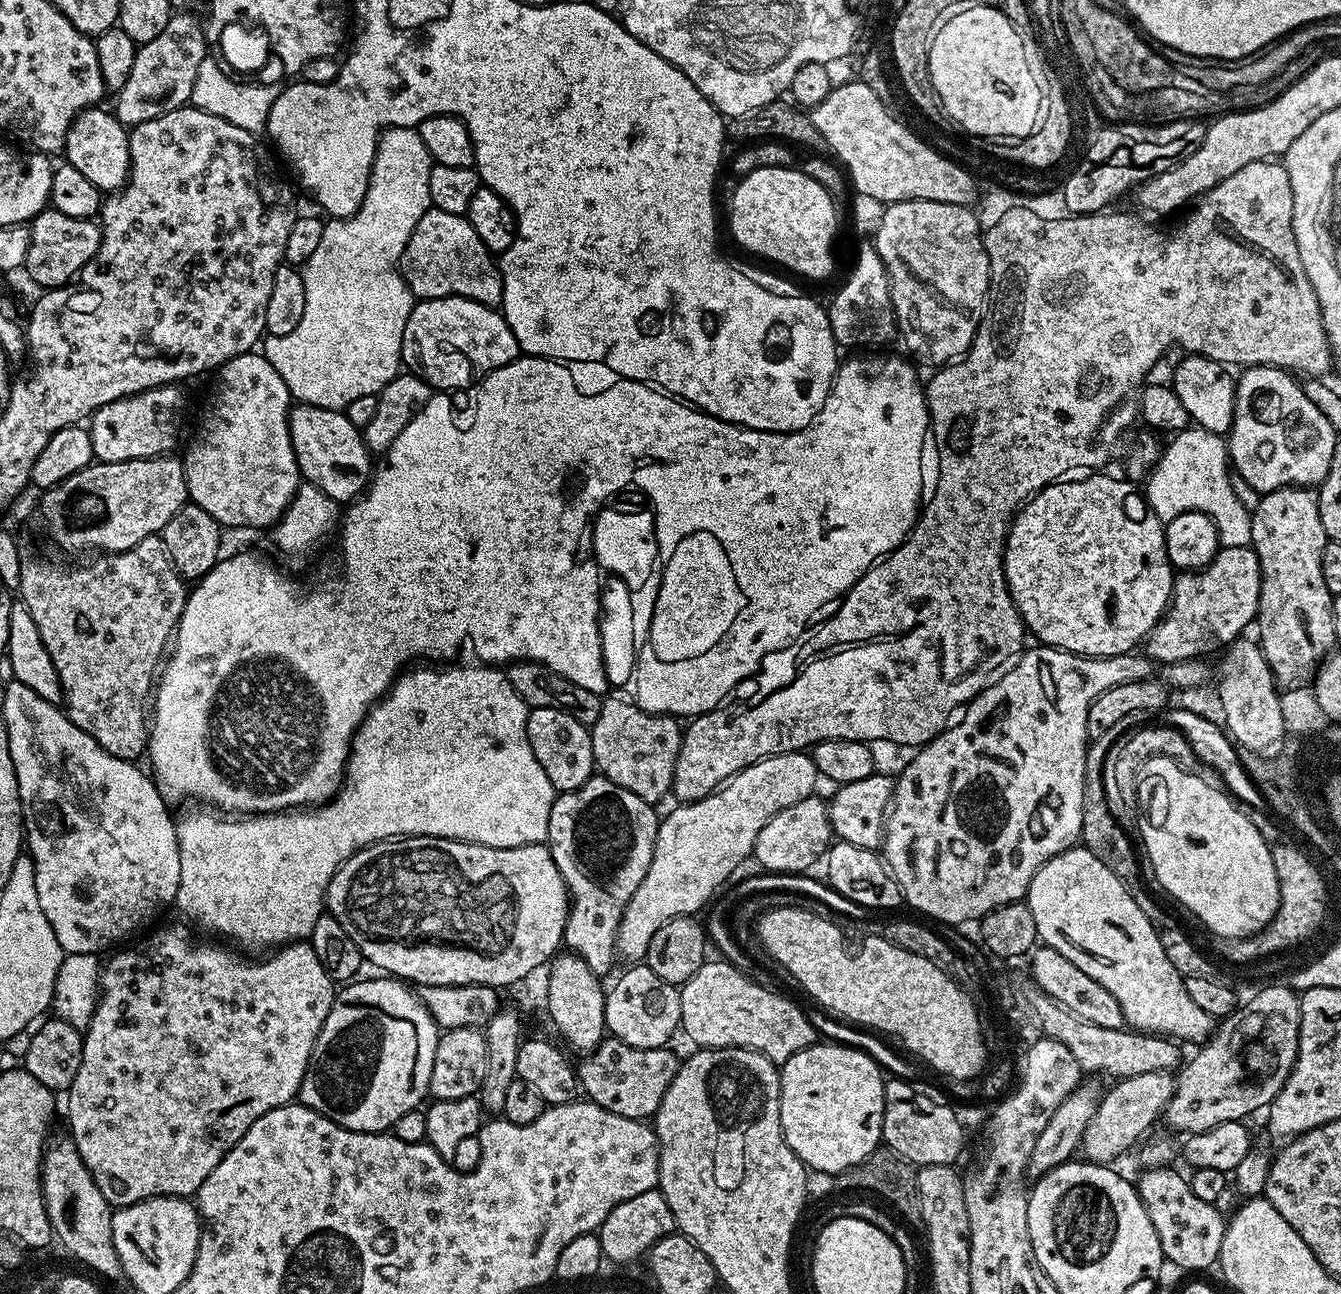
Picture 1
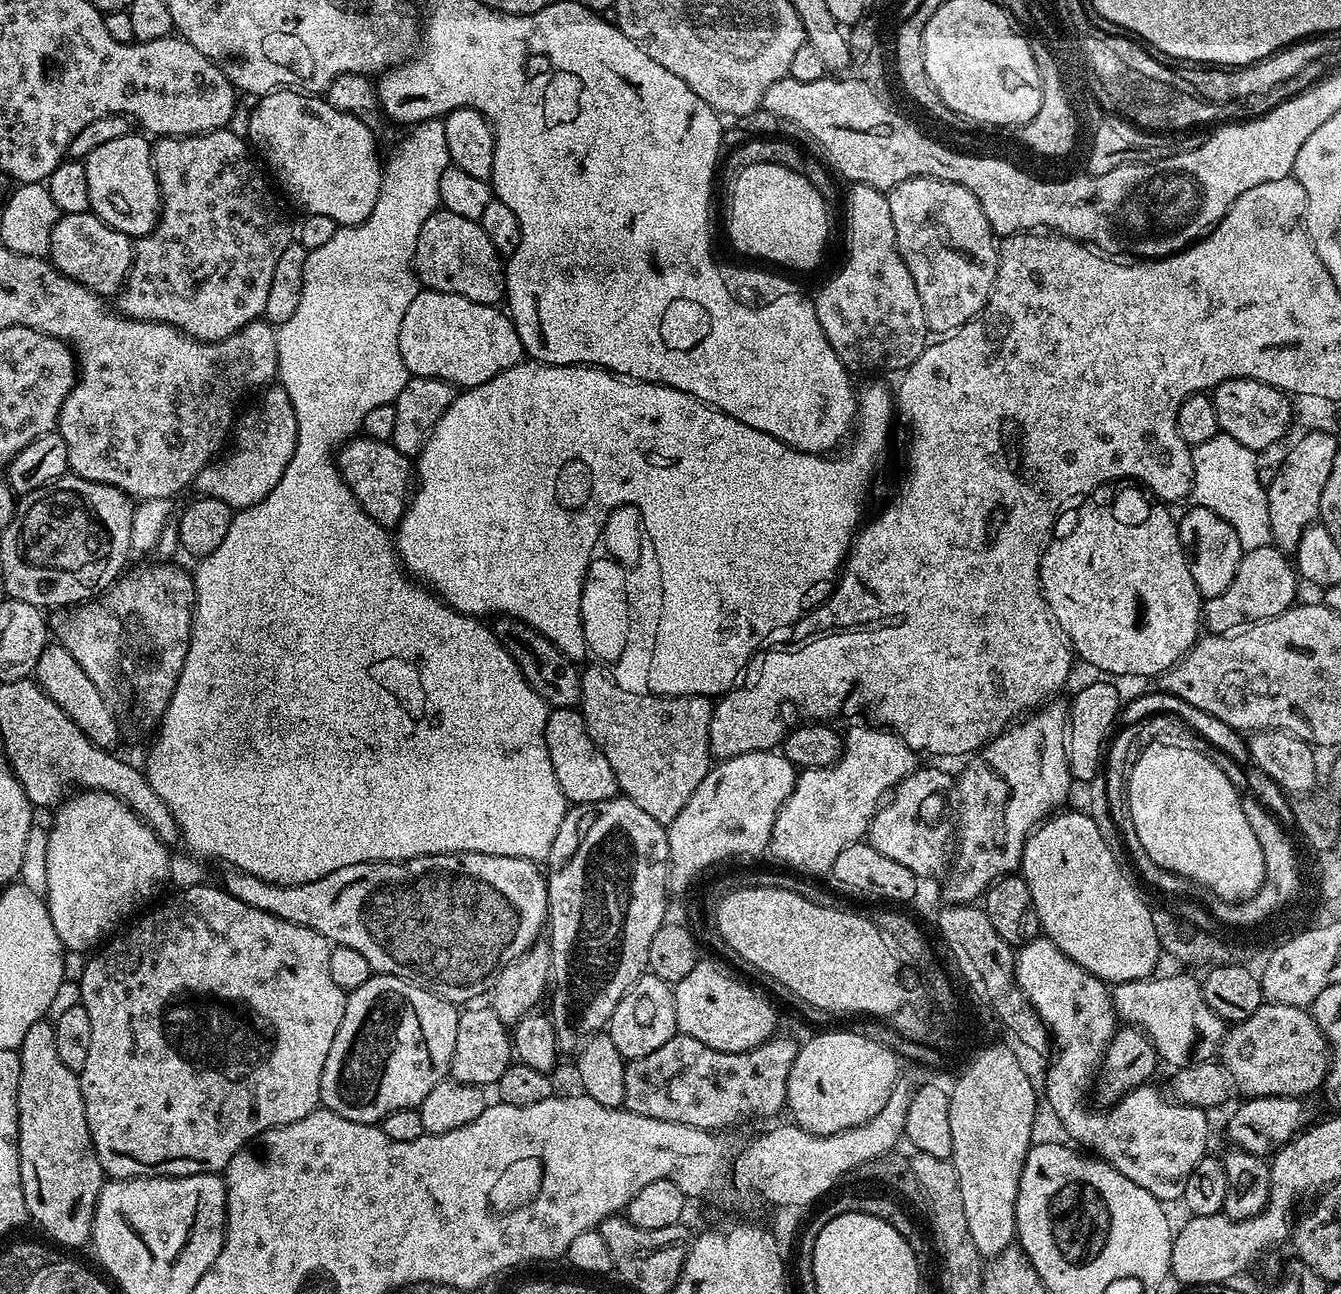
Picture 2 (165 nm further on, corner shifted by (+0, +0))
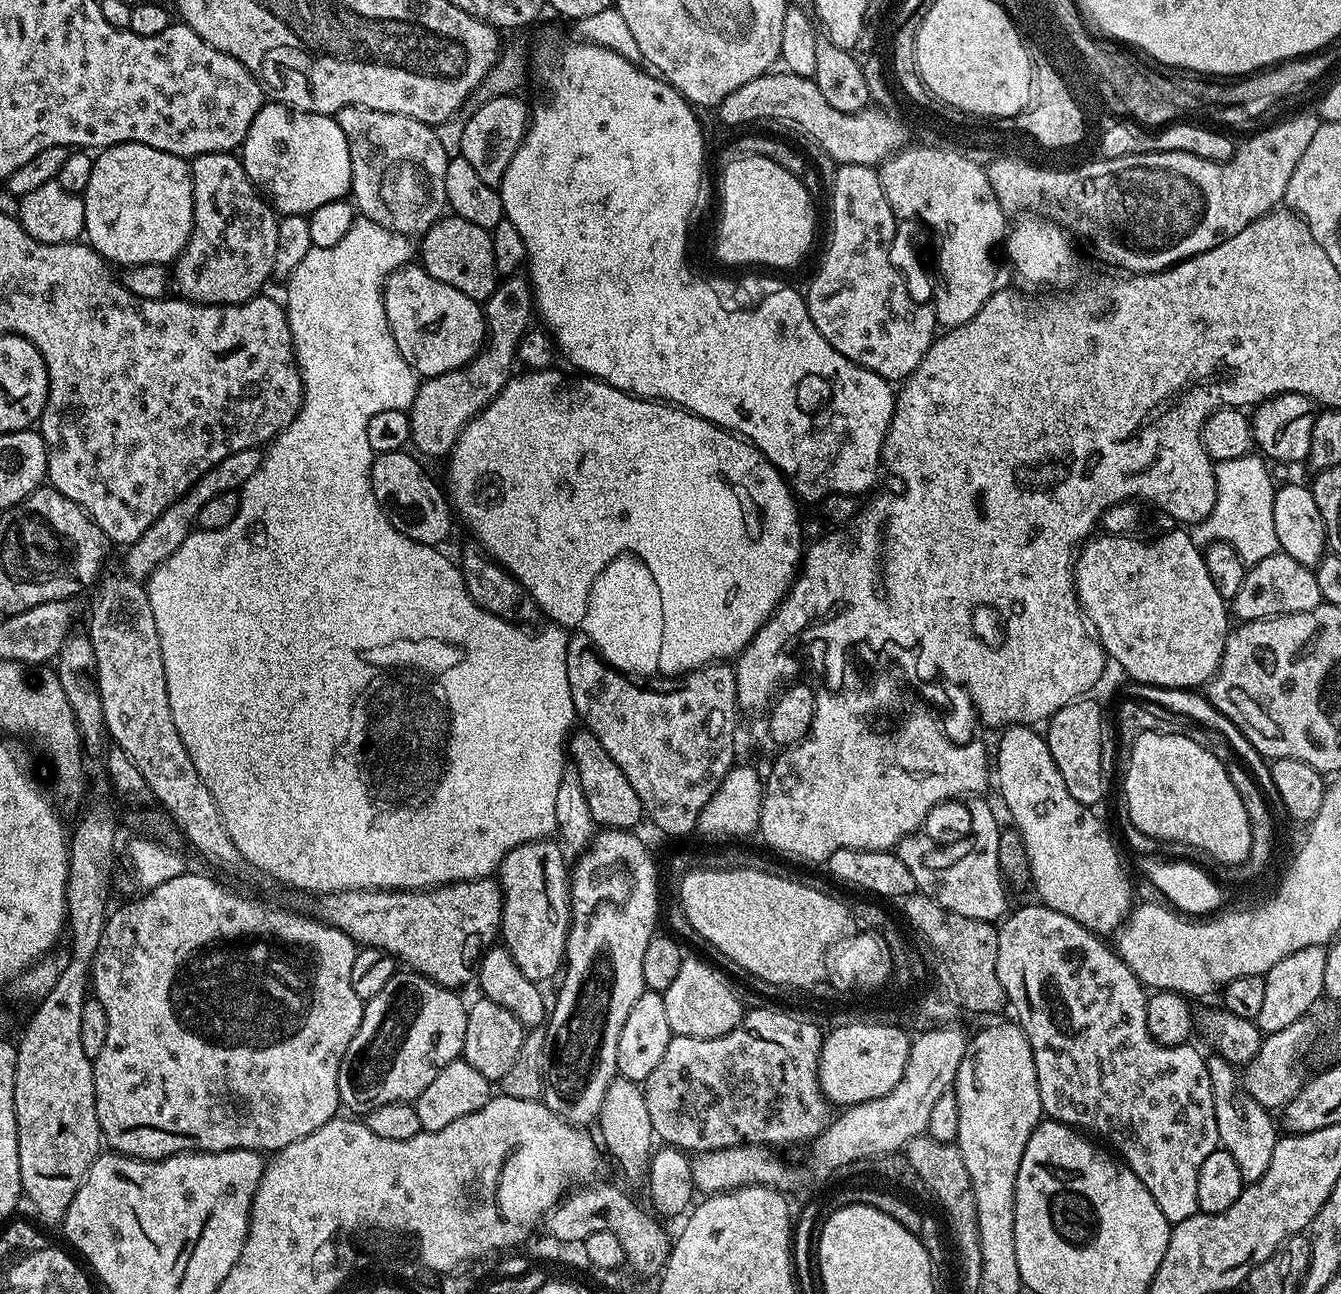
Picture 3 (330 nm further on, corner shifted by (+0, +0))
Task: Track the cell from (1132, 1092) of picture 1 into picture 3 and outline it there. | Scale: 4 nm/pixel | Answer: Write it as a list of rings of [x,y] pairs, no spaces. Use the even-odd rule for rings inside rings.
[[[1311,1015],[1303,1016],[1298,1022],[1290,1022],[1286,1030],[1267,1033],[1260,1041],[1260,1049],[1254,1059],[1243,1065],[1244,1089],[1258,1098],[1262,1107],[1269,1110],[1282,1110],[1304,1089],[1304,1059],[1316,1040],[1316,1024]]]

